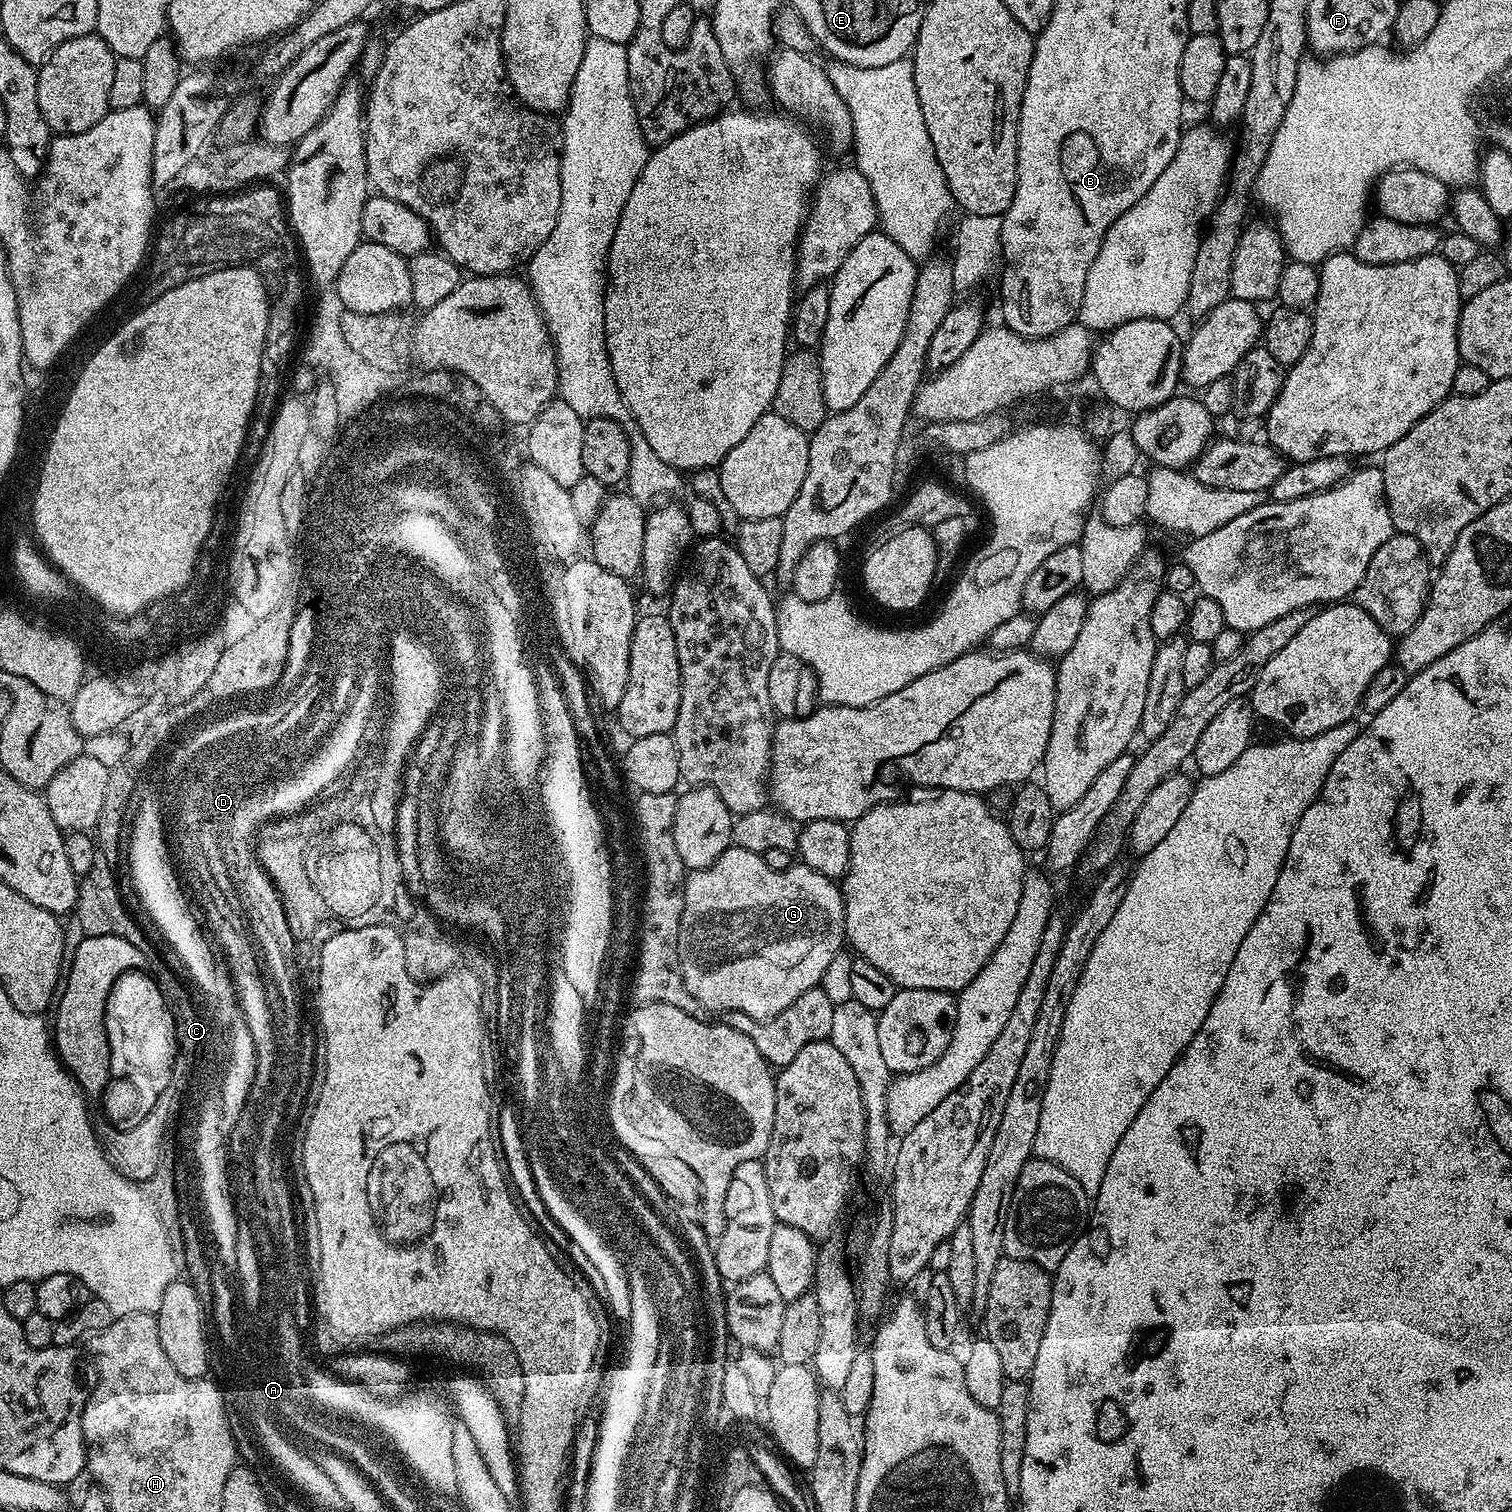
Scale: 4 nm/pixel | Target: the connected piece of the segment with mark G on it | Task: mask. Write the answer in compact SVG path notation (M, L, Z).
M730 846L708 868L687 873L678 934L680 973L686 990L714 1014L741 1012L761 1022L775 1020L790 1002L821 983L827 966L845 944L841 885L802 862L786 870L770 870L761 853Z

